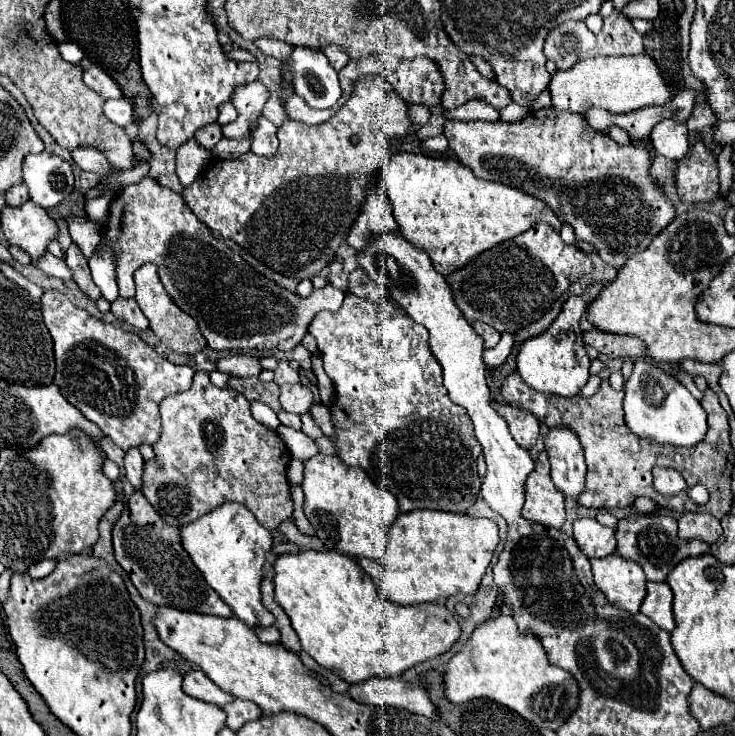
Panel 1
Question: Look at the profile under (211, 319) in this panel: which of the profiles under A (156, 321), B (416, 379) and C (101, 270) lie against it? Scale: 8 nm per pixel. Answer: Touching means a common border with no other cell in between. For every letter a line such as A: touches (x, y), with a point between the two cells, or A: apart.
A: touches (169, 297)
B: touches (326, 309)
C: touches (113, 268)

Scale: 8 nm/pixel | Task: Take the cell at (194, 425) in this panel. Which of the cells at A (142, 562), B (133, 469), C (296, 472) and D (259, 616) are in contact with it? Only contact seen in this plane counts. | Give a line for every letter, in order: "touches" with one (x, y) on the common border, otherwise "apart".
A: touches (158, 513)
B: touches (143, 477)
C: touches (287, 474)
D: touches (232, 502)

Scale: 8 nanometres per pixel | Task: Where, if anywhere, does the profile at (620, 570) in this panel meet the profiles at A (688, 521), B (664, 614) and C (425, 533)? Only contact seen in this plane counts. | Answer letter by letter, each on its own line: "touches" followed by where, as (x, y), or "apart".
A: apart
B: touches (644, 597)
C: apart

